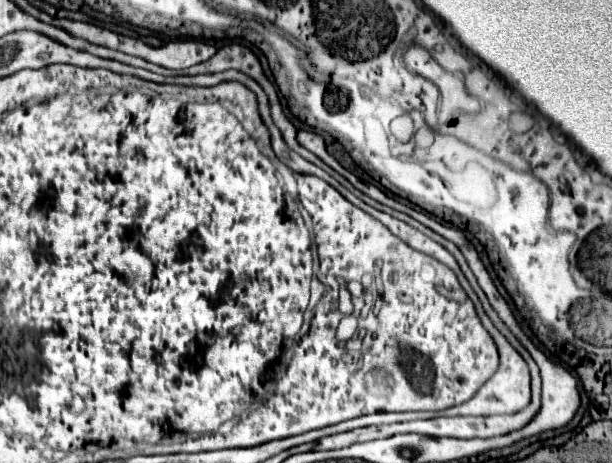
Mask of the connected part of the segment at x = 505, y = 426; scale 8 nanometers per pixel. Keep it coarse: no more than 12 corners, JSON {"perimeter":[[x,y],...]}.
{"perimeter":[[524,347],[532,399],[518,413],[474,417],[474,435],[496,437],[520,429],[540,407],[538,365]]}

